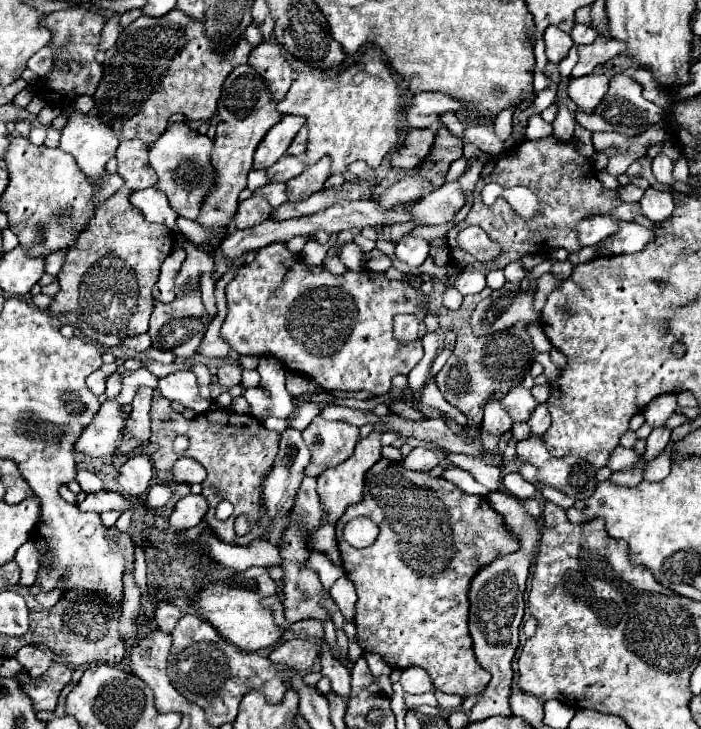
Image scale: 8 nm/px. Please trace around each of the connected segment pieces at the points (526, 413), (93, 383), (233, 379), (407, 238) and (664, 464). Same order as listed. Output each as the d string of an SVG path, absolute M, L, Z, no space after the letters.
M514 386L514 390L510 390L502 398L502 406L508 410L508 414L512 416L514 422L526 422L538 404L528 388Z
M112 362L112 364L104 364L100 370L92 372L92 374L86 378L88 388L90 388L96 396L104 394L104 388L106 388L106 378L108 378L112 372L116 372L116 364L114 364L114 362Z
M226 360L220 368L218 368L218 382L226 388L230 386L236 386L242 382L242 366L236 364L236 362L230 362Z
M408 232L396 240L396 256L410 266L420 266L428 256L428 242Z
M662 452L658 458L654 458L654 460L646 466L644 478L650 480L650 482L658 482L658 480L664 480L668 474L670 474L670 454Z

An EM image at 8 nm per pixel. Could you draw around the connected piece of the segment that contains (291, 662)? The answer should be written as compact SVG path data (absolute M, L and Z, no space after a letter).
M292 638L282 642L270 652L270 660L284 666L294 666L294 670L308 670L312 668L314 660L320 654L320 646L306 638Z

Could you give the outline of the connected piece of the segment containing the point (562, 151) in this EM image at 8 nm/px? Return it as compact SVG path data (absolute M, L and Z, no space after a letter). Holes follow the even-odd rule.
M546 136L540 140L524 140L518 146L514 146L514 152L506 154L496 162L496 168L492 170L492 174L488 174L478 182L474 192L474 206L464 220L464 226L480 226L490 236L492 242L500 244L502 254L494 262L472 262L472 254L464 252L456 244L460 226L452 228L446 240L452 246L450 248L452 260L460 270L468 270L474 266L476 270L486 274L488 270L504 268L506 264L518 260L520 254L544 254L556 248L566 248L568 254L580 252L582 244L578 242L578 224L584 218L608 214L620 204L622 204L622 198L618 190L604 190L604 186L600 184L600 180L592 170L592 162L584 158L572 142L562 142L554 136ZM488 182L500 182L504 188L520 186L528 182L528 188L532 188L532 192L540 200L538 216L534 216L532 220L522 220L512 210L512 206L508 206L504 198L498 198L492 206L484 206L484 202L480 200L480 192Z

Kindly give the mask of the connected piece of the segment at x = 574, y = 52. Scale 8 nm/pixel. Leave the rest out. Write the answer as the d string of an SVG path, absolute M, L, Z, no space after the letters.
M574 43L569 51L568 56L561 61L562 63L559 63L558 65L562 81L568 80L574 66L578 62L578 58L578 45Z

